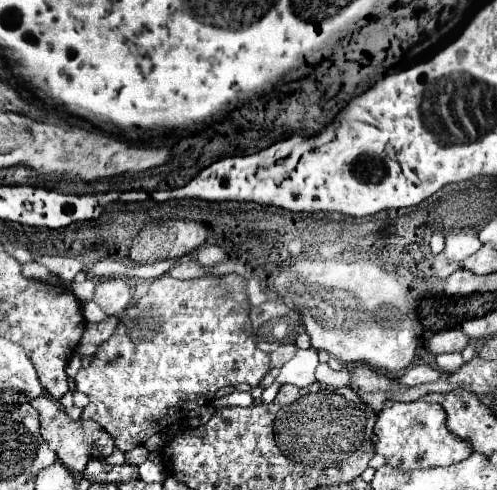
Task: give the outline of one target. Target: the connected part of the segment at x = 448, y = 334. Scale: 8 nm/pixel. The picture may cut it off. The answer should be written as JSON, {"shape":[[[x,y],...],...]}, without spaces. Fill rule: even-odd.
{"shape":[[[455,327],[455,329],[447,329],[447,331],[439,331],[439,333],[431,335],[429,349],[435,355],[439,355],[439,353],[453,353],[453,351],[463,351],[463,347],[467,343],[469,343],[469,339],[461,331],[461,327]]]}

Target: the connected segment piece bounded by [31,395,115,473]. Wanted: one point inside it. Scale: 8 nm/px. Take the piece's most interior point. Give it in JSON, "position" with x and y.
{"position":[71,440]}

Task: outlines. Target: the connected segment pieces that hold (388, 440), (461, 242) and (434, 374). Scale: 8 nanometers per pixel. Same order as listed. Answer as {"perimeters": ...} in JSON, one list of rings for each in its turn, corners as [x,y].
{"perimeters":[[[[387,401],[383,409],[377,413],[375,419],[375,451],[385,457],[391,467],[409,471],[421,467],[439,467],[439,465],[453,465],[467,459],[473,449],[471,443],[455,437],[447,429],[447,417],[441,405],[427,403],[427,401],[413,401],[413,403],[397,403]]],[[[449,233],[445,237],[445,253],[449,259],[463,263],[465,257],[475,253],[479,249],[481,241],[475,233]]],[[[415,365],[411,367],[403,377],[399,377],[399,381],[403,385],[419,385],[419,383],[431,383],[431,381],[437,381],[441,375],[441,371],[429,367],[429,365]]]]}

